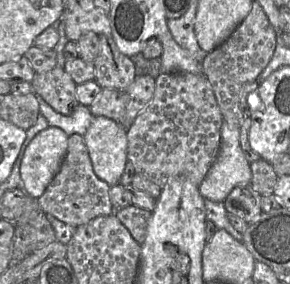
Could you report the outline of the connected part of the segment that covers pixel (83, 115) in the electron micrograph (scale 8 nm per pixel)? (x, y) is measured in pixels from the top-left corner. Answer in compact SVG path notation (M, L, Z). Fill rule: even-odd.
M37 96L37 99L40 106L39 111L46 118L49 126L59 127L68 136L72 134L84 135L94 118L89 106L84 106L79 103L72 114L63 115L56 112L40 96Z

